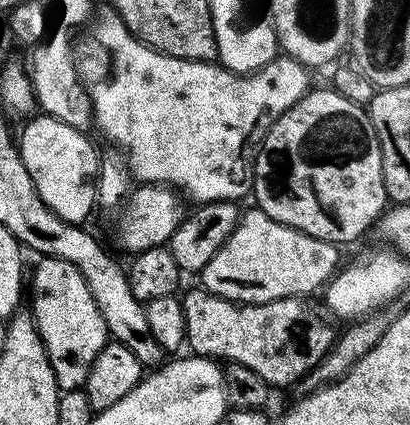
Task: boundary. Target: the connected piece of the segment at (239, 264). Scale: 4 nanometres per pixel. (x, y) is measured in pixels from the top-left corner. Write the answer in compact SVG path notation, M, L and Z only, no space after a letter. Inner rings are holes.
M251 208L243 213L238 220L238 226L228 236L228 240L208 260L206 267L200 271L201 285L215 294L217 298L227 298L229 302L258 306L262 302L275 302L281 298L297 298L307 296L314 289L325 287L335 273L338 262L337 245L321 242L319 238L308 236L291 226L272 220L262 210Z

